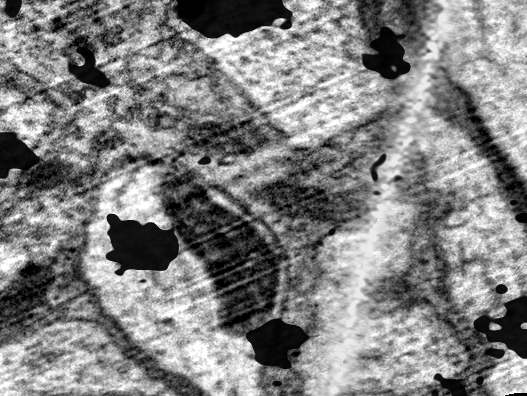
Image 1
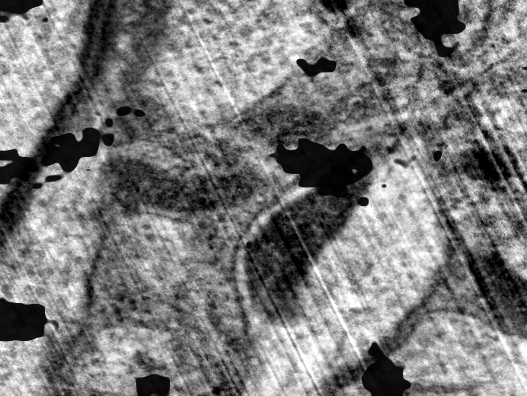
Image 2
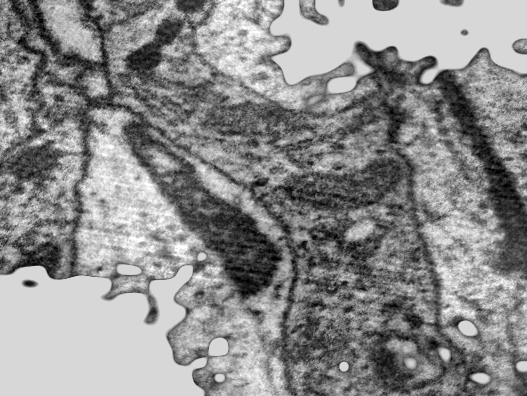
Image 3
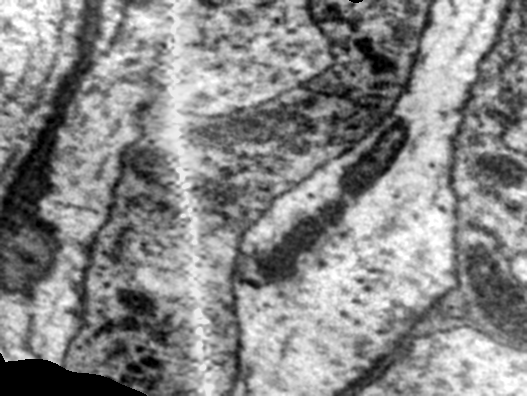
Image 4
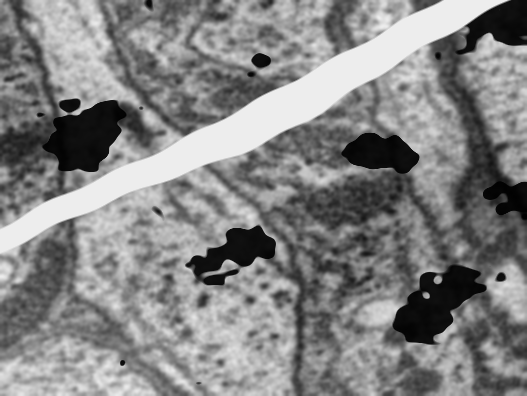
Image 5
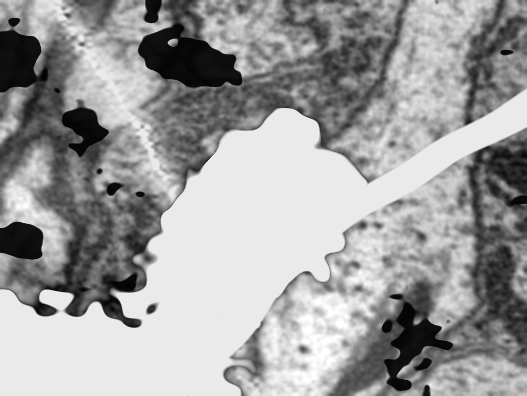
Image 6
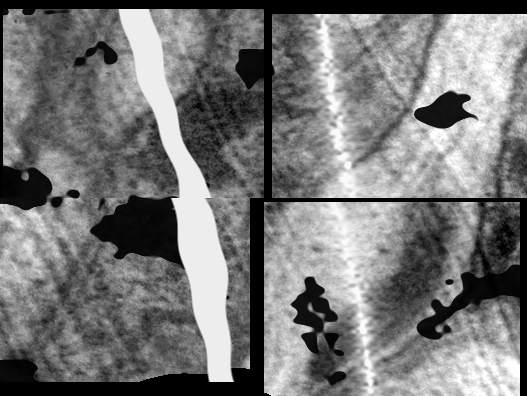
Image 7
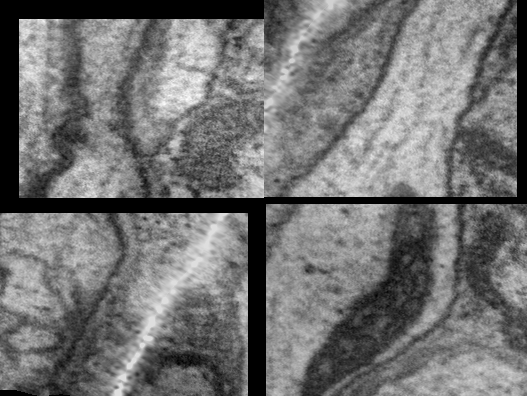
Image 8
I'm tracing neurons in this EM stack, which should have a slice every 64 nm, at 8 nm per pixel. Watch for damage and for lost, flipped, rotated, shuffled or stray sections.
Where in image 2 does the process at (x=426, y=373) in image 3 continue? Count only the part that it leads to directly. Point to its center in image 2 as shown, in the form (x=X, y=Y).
(x=140, y=360)

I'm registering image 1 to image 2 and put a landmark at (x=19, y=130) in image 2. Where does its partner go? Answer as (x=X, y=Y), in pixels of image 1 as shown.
(x=510, y=120)

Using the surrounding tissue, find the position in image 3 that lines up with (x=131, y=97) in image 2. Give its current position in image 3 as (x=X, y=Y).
(x=395, y=97)

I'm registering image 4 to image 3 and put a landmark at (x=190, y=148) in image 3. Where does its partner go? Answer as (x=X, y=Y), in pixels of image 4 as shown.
(x=336, y=157)

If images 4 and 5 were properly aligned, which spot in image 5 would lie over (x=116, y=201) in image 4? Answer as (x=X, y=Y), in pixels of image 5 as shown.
(x=420, y=229)

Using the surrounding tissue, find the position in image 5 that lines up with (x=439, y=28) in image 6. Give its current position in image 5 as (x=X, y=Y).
(x=73, y=36)

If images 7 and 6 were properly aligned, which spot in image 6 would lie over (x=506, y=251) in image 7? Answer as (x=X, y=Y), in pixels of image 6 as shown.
(x=507, y=272)

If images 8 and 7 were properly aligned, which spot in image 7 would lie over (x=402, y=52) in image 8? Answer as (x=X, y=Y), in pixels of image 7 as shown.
(x=436, y=64)

